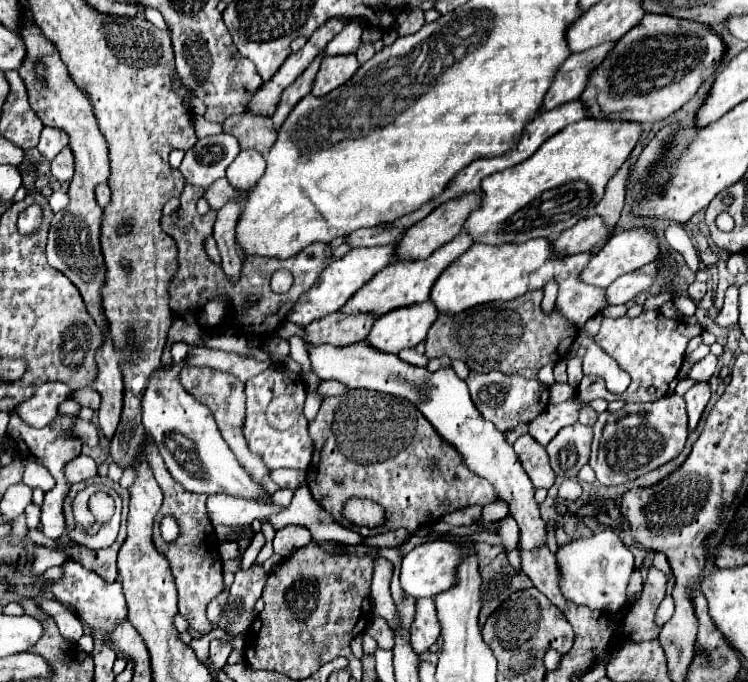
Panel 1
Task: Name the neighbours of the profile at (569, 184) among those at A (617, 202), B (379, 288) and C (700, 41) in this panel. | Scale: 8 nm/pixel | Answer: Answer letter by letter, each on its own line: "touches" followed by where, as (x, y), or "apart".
A: touches (606, 185)
B: touches (468, 236)
C: touches (613, 120)

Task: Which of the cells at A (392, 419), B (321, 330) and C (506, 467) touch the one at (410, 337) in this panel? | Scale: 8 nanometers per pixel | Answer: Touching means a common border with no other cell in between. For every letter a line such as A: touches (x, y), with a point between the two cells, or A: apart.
A: apart
B: touches (371, 328)
C: touches (379, 350)

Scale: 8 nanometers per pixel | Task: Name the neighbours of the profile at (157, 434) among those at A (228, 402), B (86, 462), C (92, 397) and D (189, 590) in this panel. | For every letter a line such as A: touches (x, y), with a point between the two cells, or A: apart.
A: touches (221, 433)
B: apart
C: apart
D: touches (171, 474)

